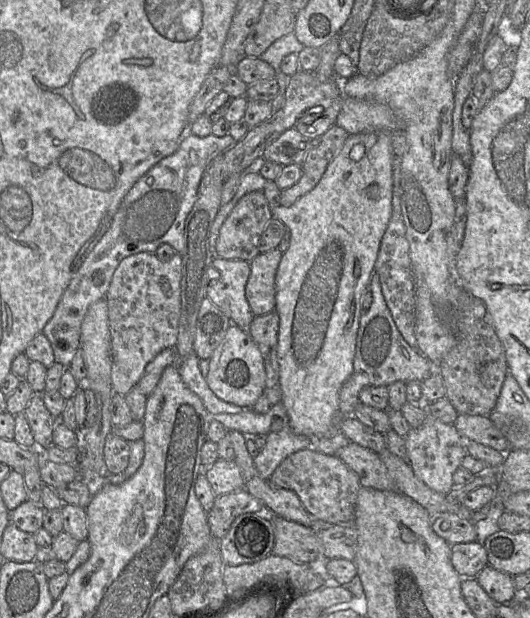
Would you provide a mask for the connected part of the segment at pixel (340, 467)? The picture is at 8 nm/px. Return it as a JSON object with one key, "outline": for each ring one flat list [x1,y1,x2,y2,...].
{"outline":[[314,448,298,450,286,457,268,480,276,487,295,492,317,524,352,525,361,486,357,475,338,456]]}

